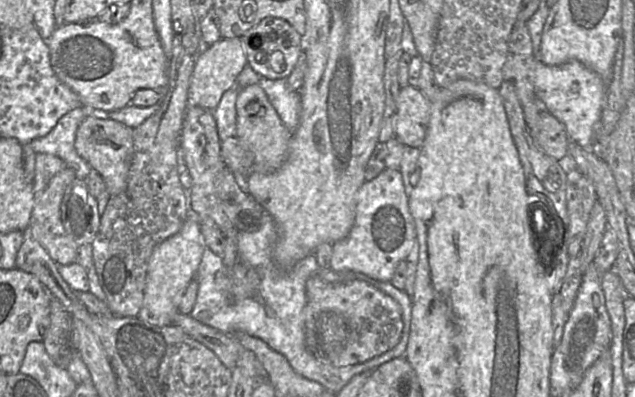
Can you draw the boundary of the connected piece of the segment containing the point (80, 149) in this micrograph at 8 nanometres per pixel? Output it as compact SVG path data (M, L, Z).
M89 113L77 128L75 150L94 171L101 175L110 197L122 193L127 187L127 176L133 152L132 132L133 128L98 113Z

